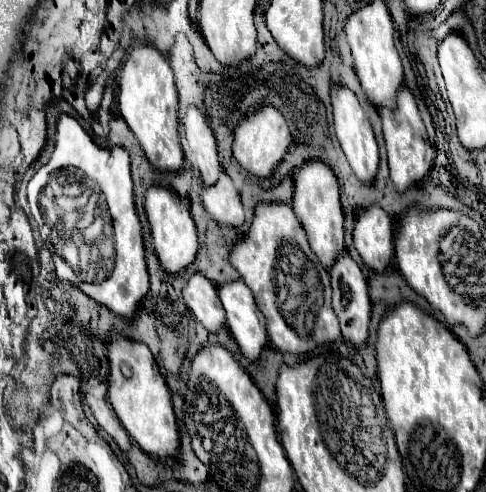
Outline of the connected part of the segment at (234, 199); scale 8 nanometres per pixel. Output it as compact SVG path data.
M222 171L216 185L202 187L200 199L204 209L220 223L240 227L244 223L244 209L232 179Z

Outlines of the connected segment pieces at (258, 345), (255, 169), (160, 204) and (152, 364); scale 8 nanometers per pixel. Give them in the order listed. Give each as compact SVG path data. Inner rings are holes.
M242 279L228 281L218 287L218 297L226 311L226 325L240 345L244 357L256 361L266 345L266 319L254 303L252 291Z
M266 105L266 107L256 109L244 121L238 123L238 127L234 129L232 153L246 171L250 171L258 177L268 177L276 169L278 161L286 155L290 143L292 143L292 137L290 137L290 131L288 131L288 125L286 125L282 113L276 107Z
M152 185L146 191L146 215L152 227L152 239L154 239L154 251L162 263L162 267L168 273L178 273L186 265L190 265L196 259L198 253L198 235L196 225L190 215L190 201L182 199L176 191Z
M114 335L112 339L108 339L108 365L108 403L112 405L130 437L156 459L176 455L180 437L172 411L170 391L150 349L144 343L132 341L124 335ZM124 367L130 371L128 375L124 375Z

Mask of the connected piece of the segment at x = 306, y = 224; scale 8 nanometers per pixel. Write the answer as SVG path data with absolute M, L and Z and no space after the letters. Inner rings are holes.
M306 161L294 173L294 199L292 207L300 219L310 247L324 267L330 267L334 259L344 251L344 211L340 203L340 187L334 171L322 161Z

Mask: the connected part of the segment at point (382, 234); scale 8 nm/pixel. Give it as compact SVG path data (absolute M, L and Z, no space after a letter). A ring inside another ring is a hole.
M370 205L358 215L354 223L354 247L370 269L378 273L386 269L394 253L392 239L392 219L382 207Z

